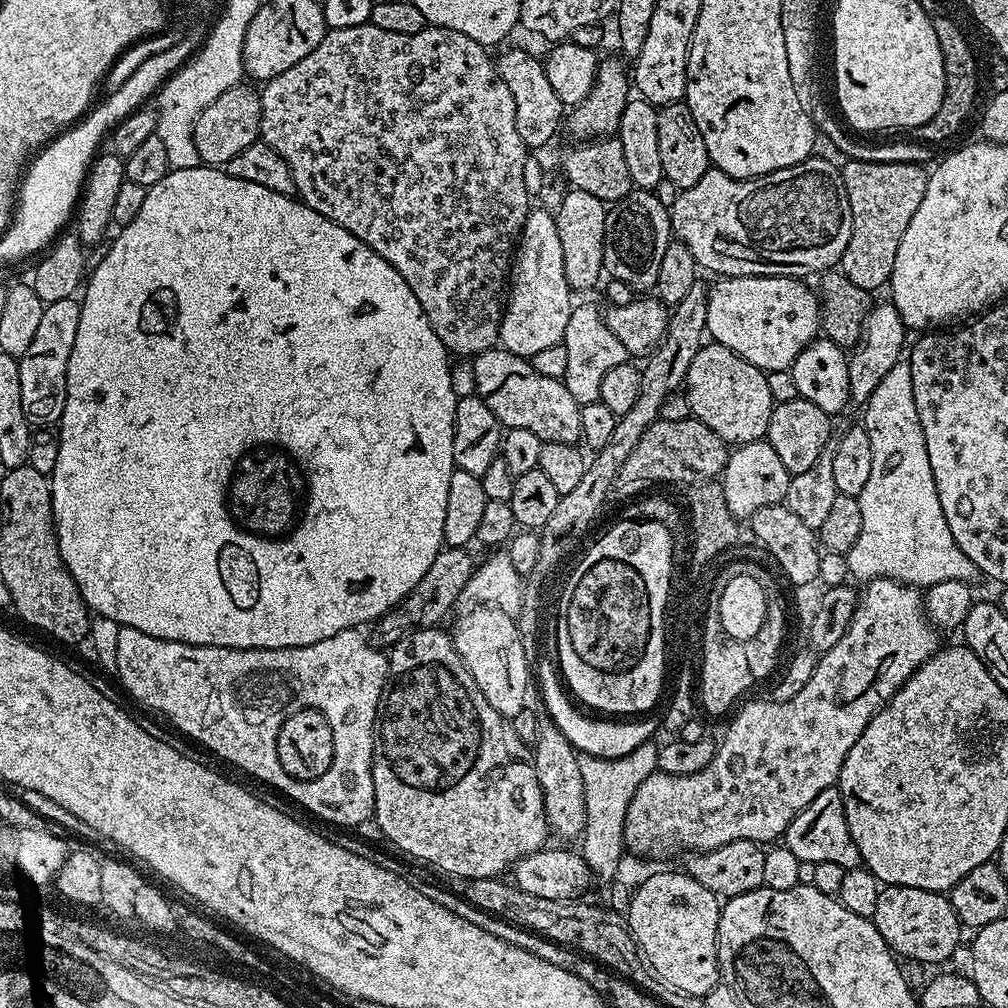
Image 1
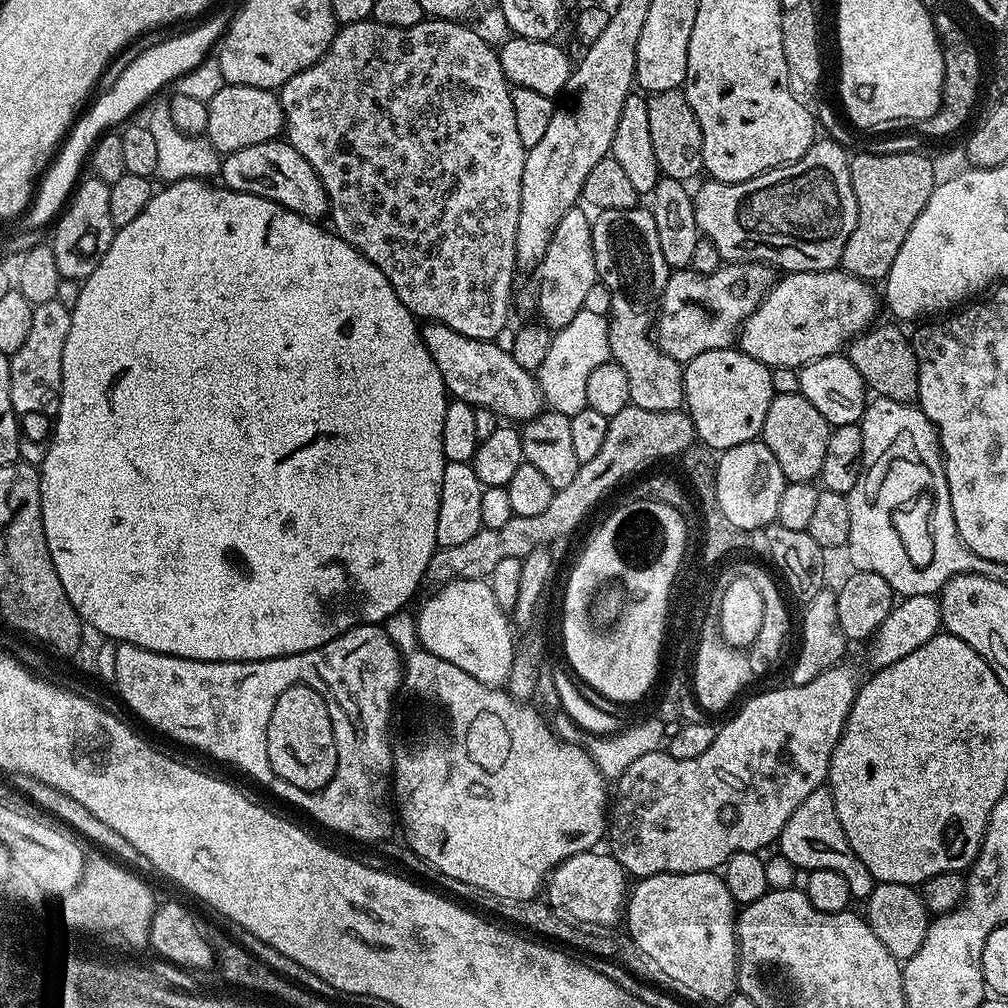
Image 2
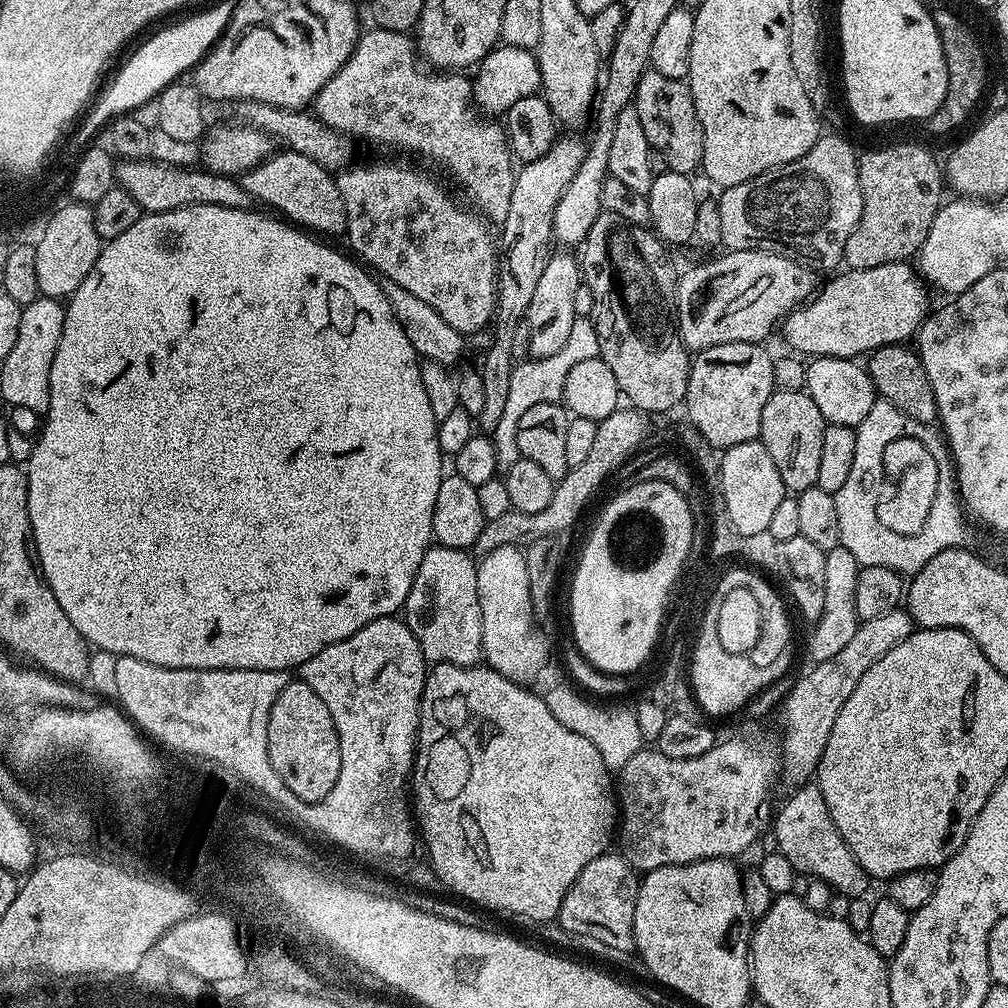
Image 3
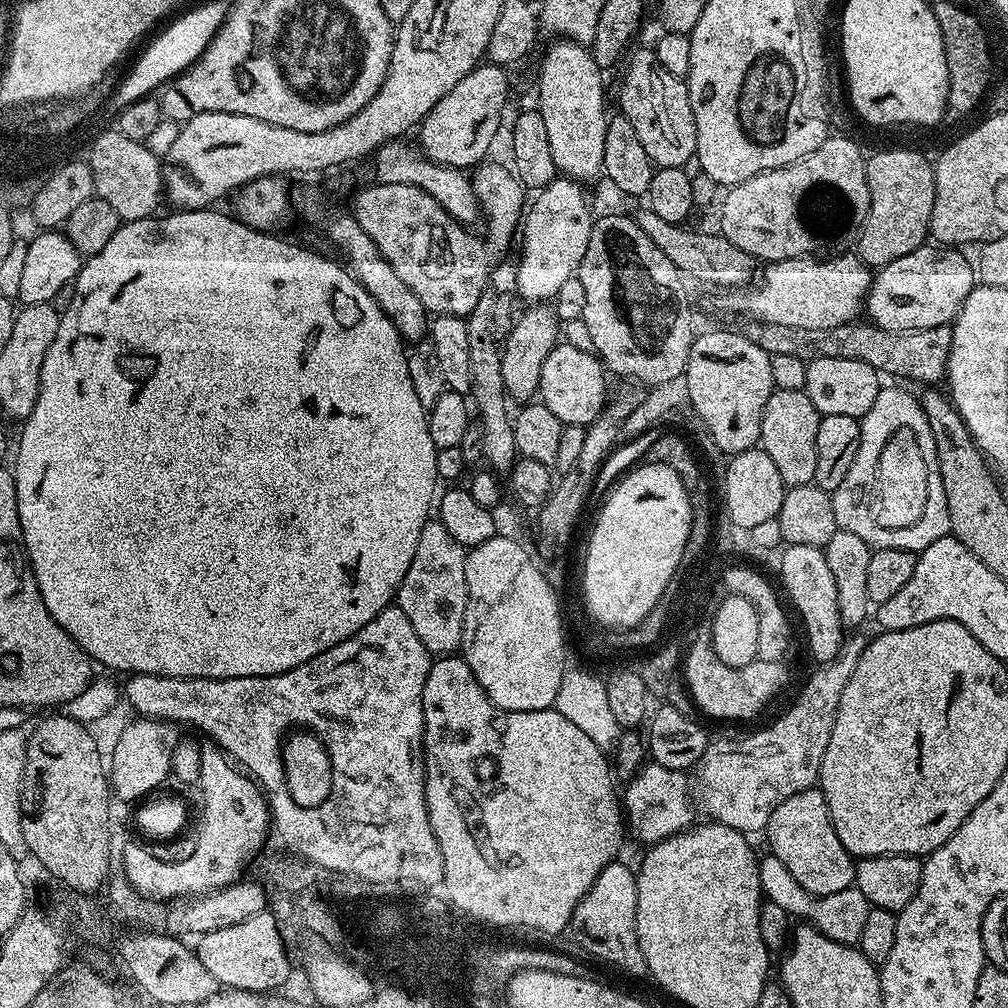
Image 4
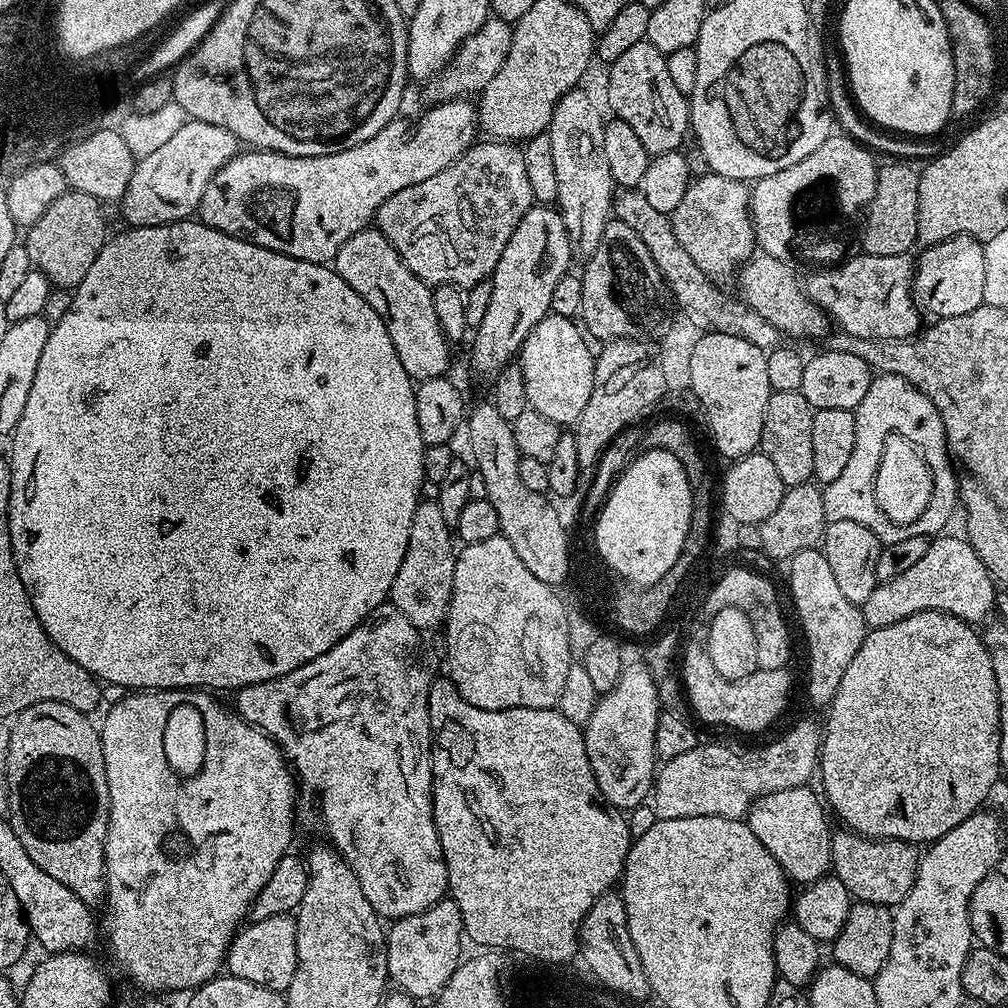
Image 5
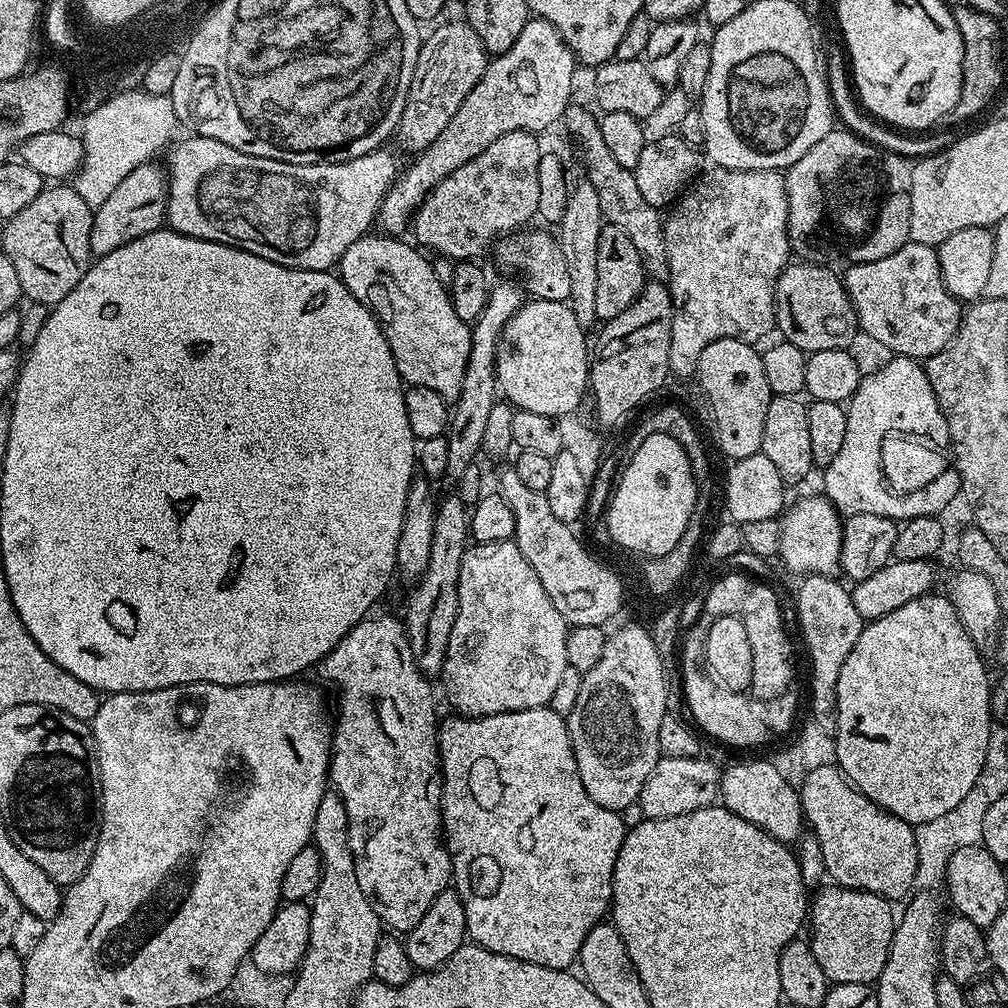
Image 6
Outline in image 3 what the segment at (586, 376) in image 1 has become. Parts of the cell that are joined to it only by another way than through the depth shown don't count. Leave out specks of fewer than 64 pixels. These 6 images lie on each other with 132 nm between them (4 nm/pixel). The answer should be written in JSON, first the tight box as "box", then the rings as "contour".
{"box":[491,317,599,472],"contour":[[[577,317],[566,345],[558,350],[558,354],[528,358],[517,363],[511,372],[509,393],[506,394],[505,409],[498,420],[498,425],[491,431],[492,443],[495,446],[496,467],[505,472],[514,462],[520,460],[521,454],[518,450],[518,421],[526,414],[530,407],[542,404],[555,404],[563,399],[566,377],[570,370],[578,364],[599,357],[597,330],[589,317]]]}

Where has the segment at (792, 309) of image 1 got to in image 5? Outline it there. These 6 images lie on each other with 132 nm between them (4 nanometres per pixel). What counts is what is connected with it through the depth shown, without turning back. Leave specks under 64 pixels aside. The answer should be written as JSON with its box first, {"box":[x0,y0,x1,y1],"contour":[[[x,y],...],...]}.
{"box":[912,236,986,318],"contour":[[[951,236],[946,242],[938,242],[937,244],[929,244],[923,249],[920,260],[915,261],[914,275],[912,277],[912,296],[916,300],[916,306],[921,313],[932,315],[932,318],[954,318],[954,314],[970,314],[970,310],[974,310],[978,305],[984,303],[984,295],[982,290],[986,287],[986,258],[984,257],[984,245],[981,241],[974,239],[972,236]]]}

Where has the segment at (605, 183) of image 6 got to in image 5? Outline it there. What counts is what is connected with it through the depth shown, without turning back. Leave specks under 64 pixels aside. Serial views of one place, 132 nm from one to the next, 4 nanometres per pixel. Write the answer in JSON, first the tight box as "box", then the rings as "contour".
{"box":[614,190,782,350],"contour":[[[620,190],[614,196],[614,216],[615,219],[626,222],[638,238],[642,238],[646,250],[650,250],[650,258],[654,258],[654,266],[662,274],[662,278],[668,284],[668,291],[675,307],[685,311],[688,316],[695,320],[696,324],[708,328],[711,332],[718,334],[730,334],[734,338],[746,338],[746,342],[754,342],[754,346],[771,350],[781,343],[782,334],[766,318],[759,314],[754,314],[754,310],[747,306],[735,304],[734,301],[728,300],[728,296],[719,288],[717,281],[713,277],[707,276],[682,250],[682,242],[674,234],[674,226],[670,219],[669,213],[654,210],[650,202],[638,190]]]}

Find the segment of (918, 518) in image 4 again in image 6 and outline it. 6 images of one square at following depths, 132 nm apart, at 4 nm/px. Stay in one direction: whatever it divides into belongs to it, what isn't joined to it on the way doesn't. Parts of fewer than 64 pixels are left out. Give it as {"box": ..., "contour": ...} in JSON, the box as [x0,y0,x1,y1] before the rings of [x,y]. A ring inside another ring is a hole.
{"box":[822,355,962,522],"contour":[[[893,355],[888,359],[892,360],[886,361],[877,372],[861,375],[858,390],[846,404],[846,438],[842,441],[842,450],[838,450],[834,462],[822,472],[823,495],[844,518],[854,514],[882,514],[882,518],[903,522],[919,516],[935,516],[962,490],[955,467],[944,468],[943,450],[936,444],[927,448],[916,441],[948,440],[946,418],[938,406],[938,398],[934,398],[923,363],[908,356]],[[888,440],[897,440],[900,445],[888,449]]]}

